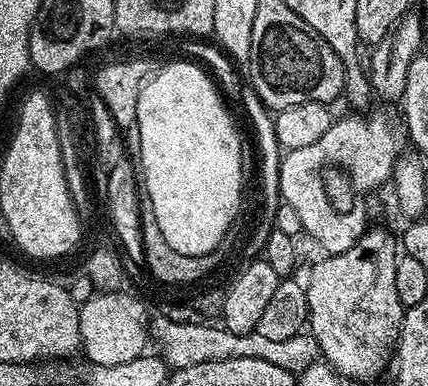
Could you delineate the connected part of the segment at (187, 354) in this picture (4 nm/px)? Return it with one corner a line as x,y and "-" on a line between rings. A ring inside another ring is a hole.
156,318
151,321
150,336
154,342
156,339
156,344
160,347
159,355
172,370
185,368
198,362
222,362
226,358
265,358
266,354
271,354
272,344
278,343
271,338
262,338
262,334
256,331
239,336
229,328
214,323
216,322

